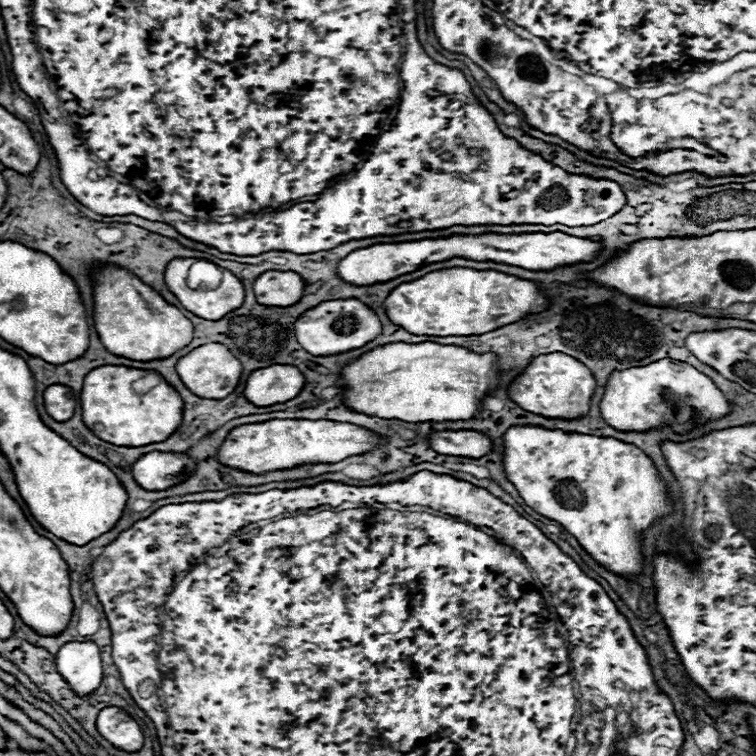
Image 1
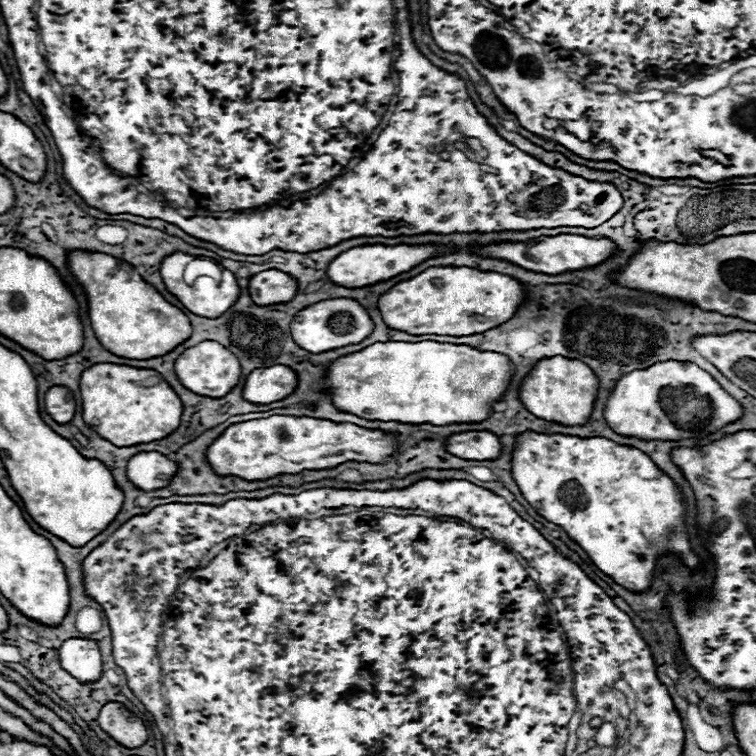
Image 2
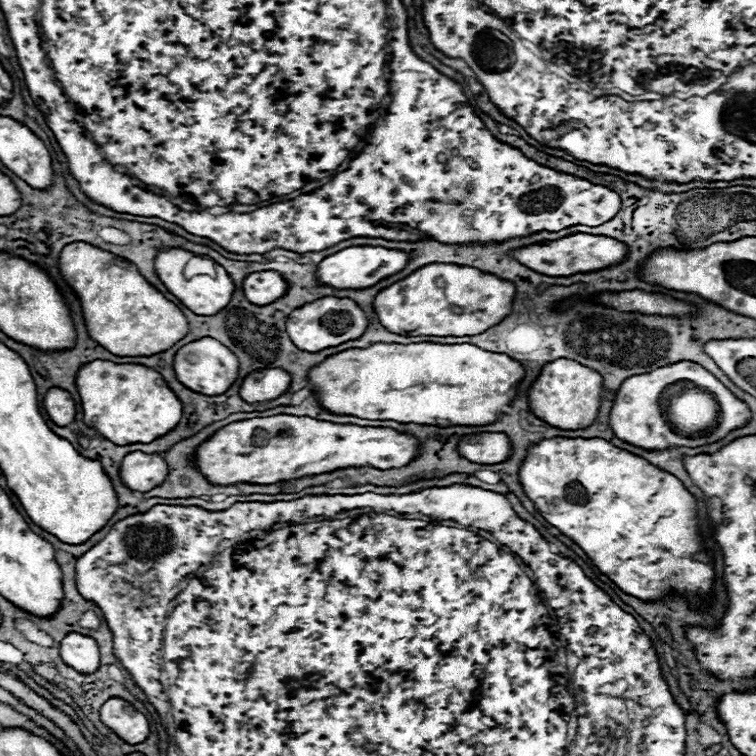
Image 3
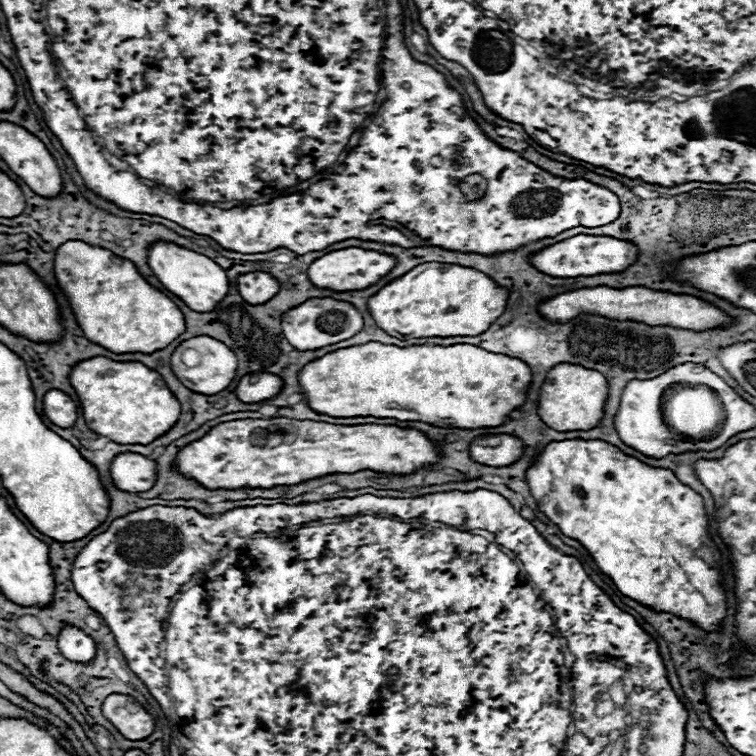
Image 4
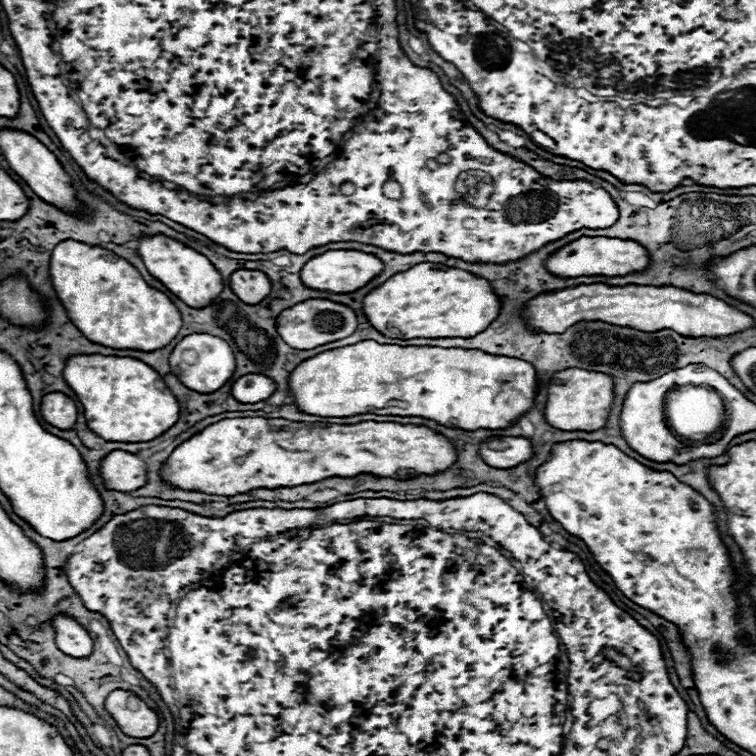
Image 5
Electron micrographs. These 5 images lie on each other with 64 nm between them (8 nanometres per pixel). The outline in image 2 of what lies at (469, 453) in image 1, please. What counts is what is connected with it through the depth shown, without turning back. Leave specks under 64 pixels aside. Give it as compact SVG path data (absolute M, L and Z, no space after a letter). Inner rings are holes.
M490 432L450 434L444 442L446 452L464 460L494 460L500 456L500 438Z

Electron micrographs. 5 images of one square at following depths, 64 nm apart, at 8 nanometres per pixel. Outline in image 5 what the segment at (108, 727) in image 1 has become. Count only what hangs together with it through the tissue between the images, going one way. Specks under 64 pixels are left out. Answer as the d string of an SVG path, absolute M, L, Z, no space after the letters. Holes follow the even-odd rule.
M114 690L104 706L126 736L148 738L158 730L158 716L132 692Z

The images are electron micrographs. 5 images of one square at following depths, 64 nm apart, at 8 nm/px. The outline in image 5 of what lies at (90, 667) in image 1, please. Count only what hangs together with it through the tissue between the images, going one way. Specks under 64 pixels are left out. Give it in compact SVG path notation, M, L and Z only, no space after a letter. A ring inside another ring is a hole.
M58 616L54 620L54 630L56 630L56 646L64 654L72 658L86 658L92 654L94 640L76 620L70 620L68 616Z

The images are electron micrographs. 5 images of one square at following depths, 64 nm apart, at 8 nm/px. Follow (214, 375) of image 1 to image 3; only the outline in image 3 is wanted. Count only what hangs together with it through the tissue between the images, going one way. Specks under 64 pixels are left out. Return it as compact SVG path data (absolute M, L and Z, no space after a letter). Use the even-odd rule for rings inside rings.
M200 338L196 342L190 342L184 348L180 348L176 358L174 358L176 378L186 388L190 388L192 392L198 392L198 394L204 394L204 396L224 394L236 382L238 368L240 368L240 364L238 364L238 358L234 356L234 352L230 352L224 344L220 344L214 338ZM190 354L196 356L196 362L188 362Z

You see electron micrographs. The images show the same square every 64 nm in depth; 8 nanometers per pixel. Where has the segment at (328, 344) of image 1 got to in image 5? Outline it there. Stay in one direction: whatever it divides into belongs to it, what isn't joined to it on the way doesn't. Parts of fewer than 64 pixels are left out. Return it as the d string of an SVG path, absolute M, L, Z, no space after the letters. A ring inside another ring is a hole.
M320 298L304 300L292 308L286 308L278 316L278 334L282 336L282 340L286 340L286 344L290 344L296 350L310 350L328 342L342 340L346 336L352 336L356 328L358 328L358 316L350 306Z

